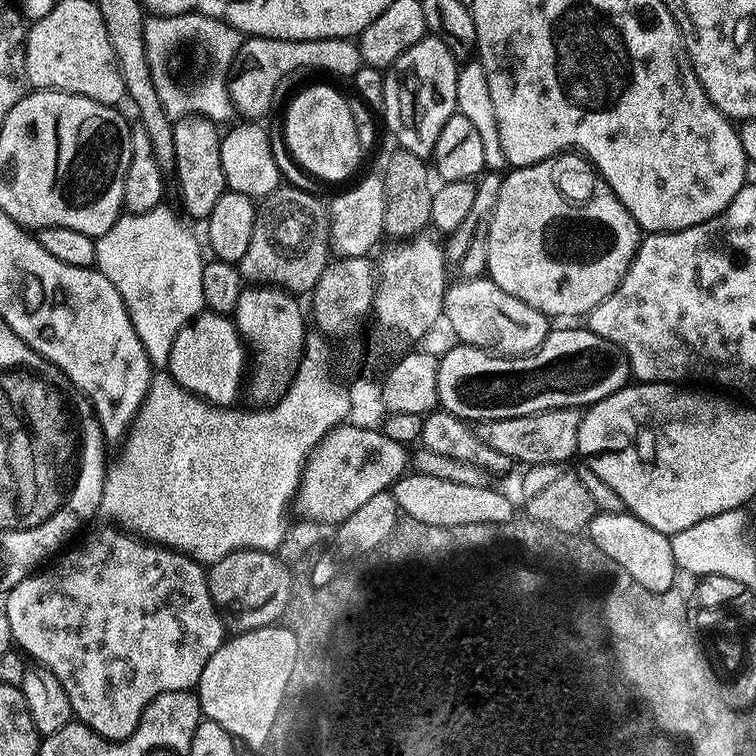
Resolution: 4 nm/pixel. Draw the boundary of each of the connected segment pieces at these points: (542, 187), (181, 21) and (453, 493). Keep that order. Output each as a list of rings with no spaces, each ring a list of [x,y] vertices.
[[[579,154],[551,156],[548,160],[531,164],[525,168],[512,168],[509,173],[509,176],[505,175],[501,179],[498,206],[490,222],[487,275],[498,286],[502,286],[506,294],[514,294],[514,298],[522,298],[522,302],[534,306],[534,310],[544,313],[549,318],[555,318],[555,316],[587,317],[588,313],[593,312],[622,282],[630,262],[636,256],[636,249],[640,247],[642,229],[636,225],[634,218],[626,210],[626,206],[622,206],[622,202],[614,194],[614,190],[610,190],[610,186],[601,178],[600,173]]]
[[[182,12],[177,16],[149,15],[144,21],[144,37],[154,89],[165,114],[171,118],[205,116],[217,122],[233,119],[230,73],[242,47],[241,33],[213,16]]]
[[[412,470],[400,477],[390,491],[409,520],[426,522],[428,526],[466,526],[478,522],[506,522],[513,519],[512,504],[496,488],[487,488],[484,482],[476,486],[434,478],[429,474]]]

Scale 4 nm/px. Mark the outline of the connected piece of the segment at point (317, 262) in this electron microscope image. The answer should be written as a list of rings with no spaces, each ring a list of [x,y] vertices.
[[[281,186],[259,203],[249,249],[238,267],[253,283],[273,283],[294,294],[306,294],[317,284],[331,258],[329,207],[306,190]]]

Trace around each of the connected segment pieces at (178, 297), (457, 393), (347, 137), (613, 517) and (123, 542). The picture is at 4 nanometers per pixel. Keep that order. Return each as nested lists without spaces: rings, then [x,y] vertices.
[[[161,206],[120,215],[95,241],[95,267],[118,290],[153,369],[167,369],[178,330],[206,308],[202,294],[206,252],[201,237],[199,240],[167,206]]]
[[[586,326],[580,328],[556,328],[533,352],[525,356],[498,356],[469,344],[457,343],[456,348],[439,357],[438,394],[439,407],[445,412],[469,422],[497,420],[498,418],[522,418],[526,414],[545,412],[555,408],[583,409],[597,404],[602,398],[614,394],[630,380],[628,360],[624,353],[608,340],[603,340]]]
[[[312,84],[289,102],[284,116],[284,140],[293,158],[320,180],[344,180],[355,174],[362,159],[348,96],[328,84]]]
[[[597,511],[596,517],[588,523],[586,536],[598,546],[598,550],[602,550],[602,554],[614,558],[614,562],[618,562],[618,566],[622,566],[622,570],[634,578],[634,582],[646,586],[646,590],[665,592],[677,583],[678,569],[674,562],[671,539],[654,530],[654,526],[646,526],[646,522],[627,511]]]
[[[116,527],[118,528],[94,529],[77,548],[70,549],[71,547],[69,547],[59,559],[52,562],[57,562],[57,564],[49,563],[47,566],[33,571],[32,575],[22,578],[22,582],[15,584],[3,597],[4,604],[2,604],[2,610],[10,622],[15,647],[31,657],[39,667],[50,669],[54,678],[58,678],[58,682],[62,682],[62,686],[70,698],[70,706],[75,719],[79,723],[92,728],[103,740],[113,742],[131,738],[136,727],[140,725],[140,719],[146,706],[150,706],[150,702],[158,694],[166,694],[174,690],[187,692],[195,689],[202,678],[202,670],[206,670],[206,662],[210,662],[212,655],[221,651],[226,644],[226,635],[224,636],[225,617],[212,595],[210,576],[205,565],[195,556],[186,552],[157,542],[149,542],[131,531],[125,530],[126,532],[123,532],[123,527]]]

